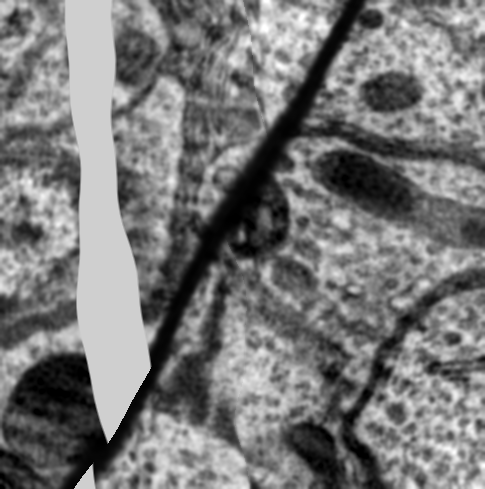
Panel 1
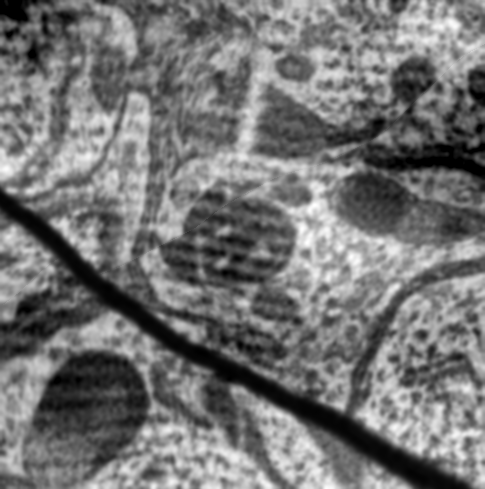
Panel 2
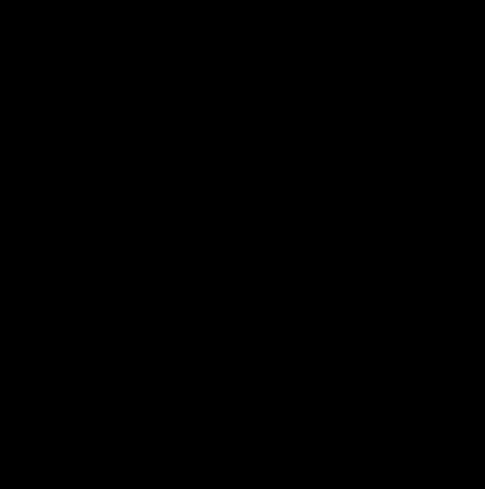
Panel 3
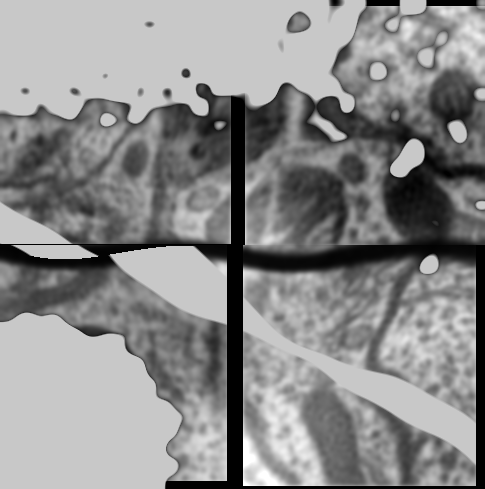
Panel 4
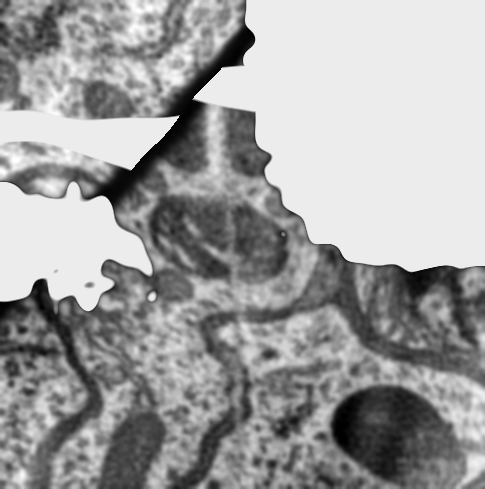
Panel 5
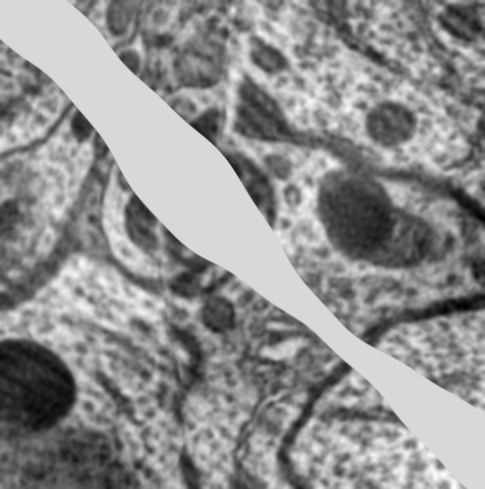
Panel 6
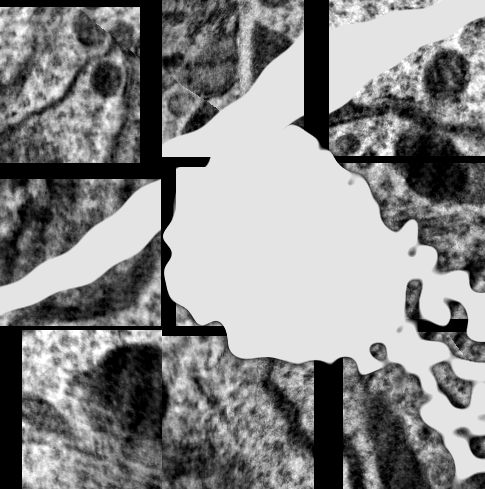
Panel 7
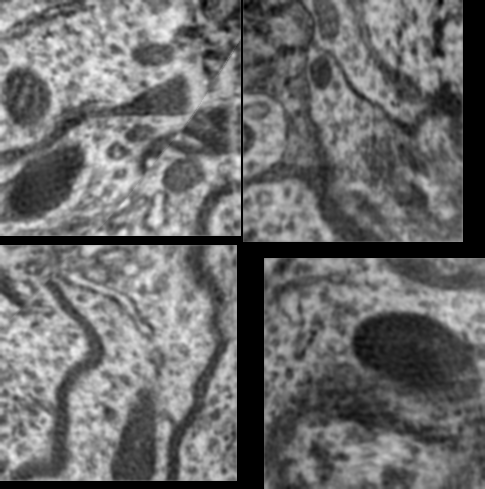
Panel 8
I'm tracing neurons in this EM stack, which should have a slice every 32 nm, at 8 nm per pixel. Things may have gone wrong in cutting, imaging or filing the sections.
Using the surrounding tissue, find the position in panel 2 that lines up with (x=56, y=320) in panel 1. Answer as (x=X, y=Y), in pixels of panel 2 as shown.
(x=81, y=317)

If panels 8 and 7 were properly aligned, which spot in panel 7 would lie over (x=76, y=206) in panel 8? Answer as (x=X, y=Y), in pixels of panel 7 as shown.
(x=402, y=201)

